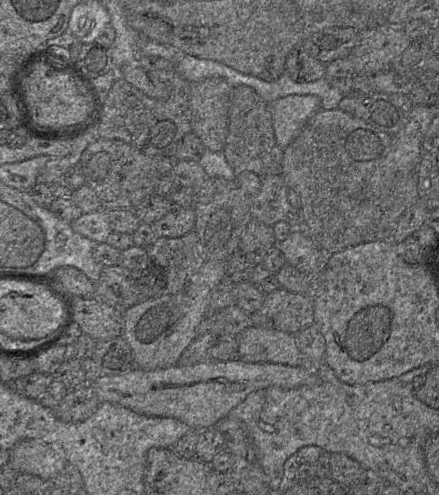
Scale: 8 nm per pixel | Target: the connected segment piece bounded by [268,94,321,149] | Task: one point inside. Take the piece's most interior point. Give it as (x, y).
(289, 114)

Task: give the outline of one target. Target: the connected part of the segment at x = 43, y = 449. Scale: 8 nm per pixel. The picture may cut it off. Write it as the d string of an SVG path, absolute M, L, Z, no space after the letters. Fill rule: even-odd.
M36 439L23 440L10 451L9 464L23 473L49 479L68 464L64 449Z

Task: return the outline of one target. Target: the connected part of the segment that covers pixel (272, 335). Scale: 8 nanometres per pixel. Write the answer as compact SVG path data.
M251 325L238 335L238 359L289 366L309 365L297 347L293 334Z

